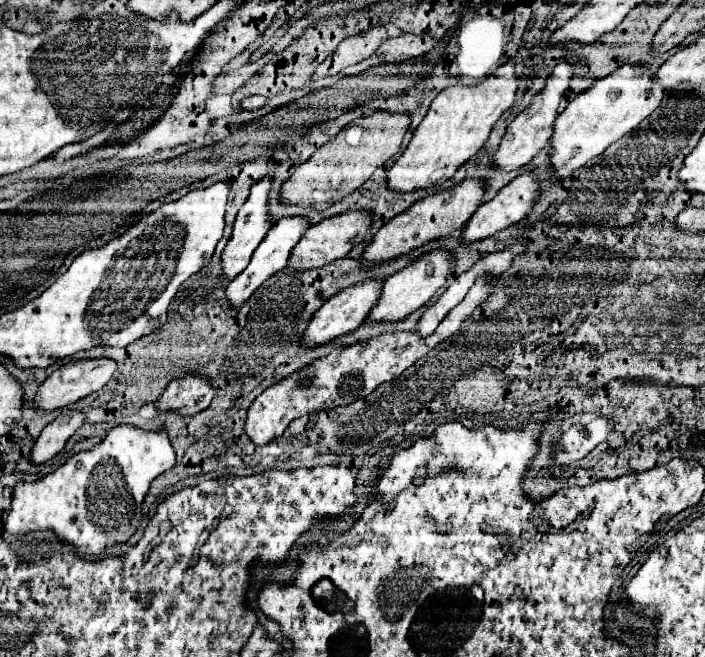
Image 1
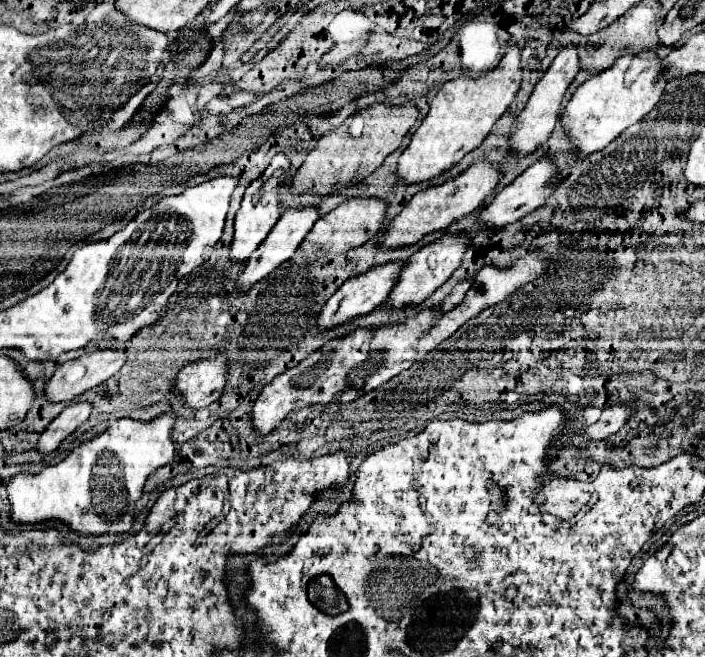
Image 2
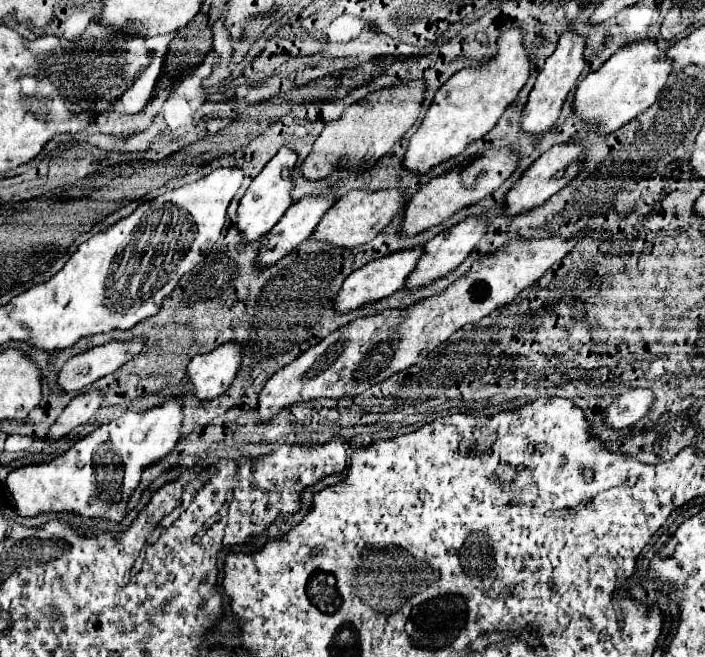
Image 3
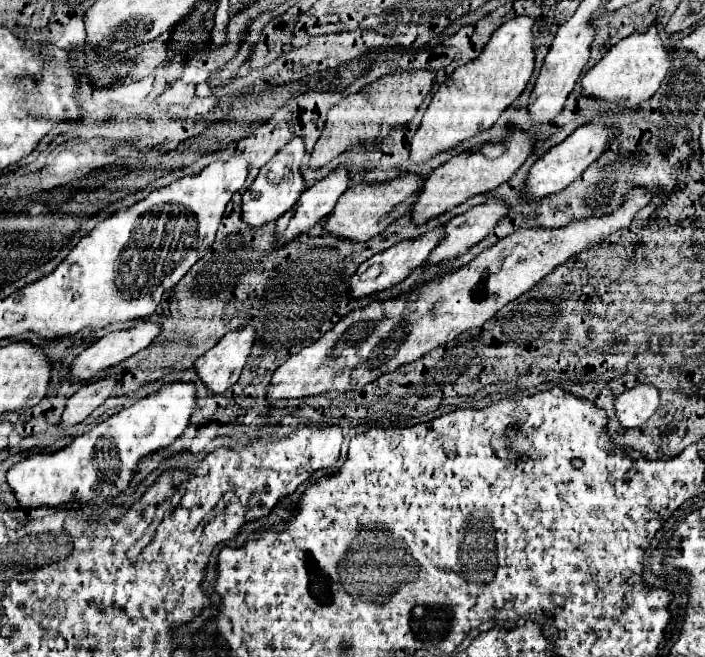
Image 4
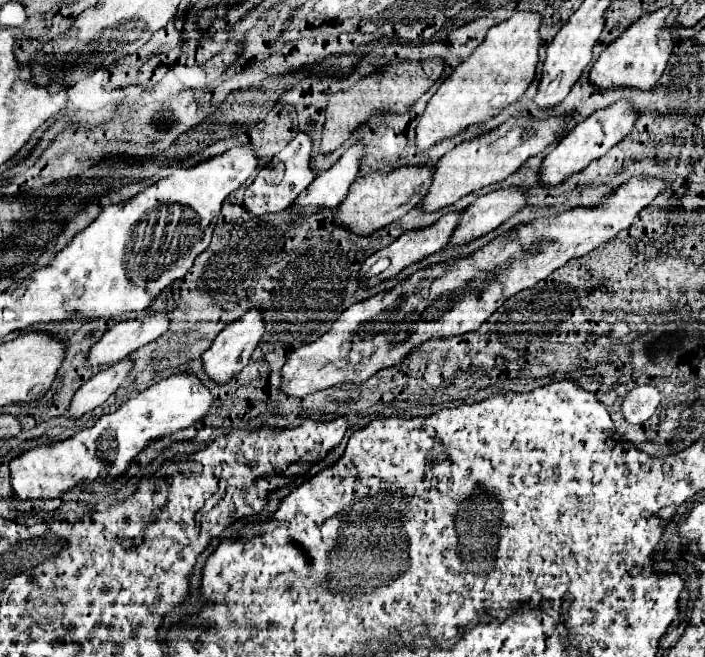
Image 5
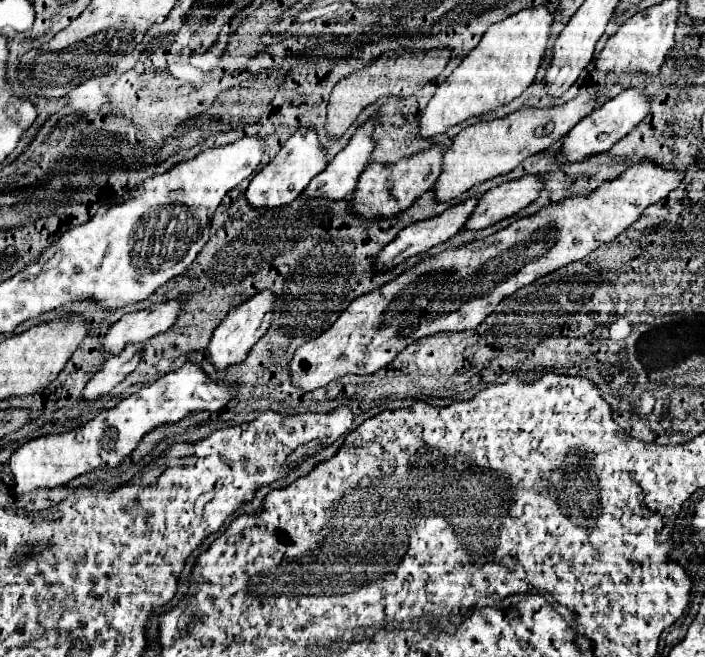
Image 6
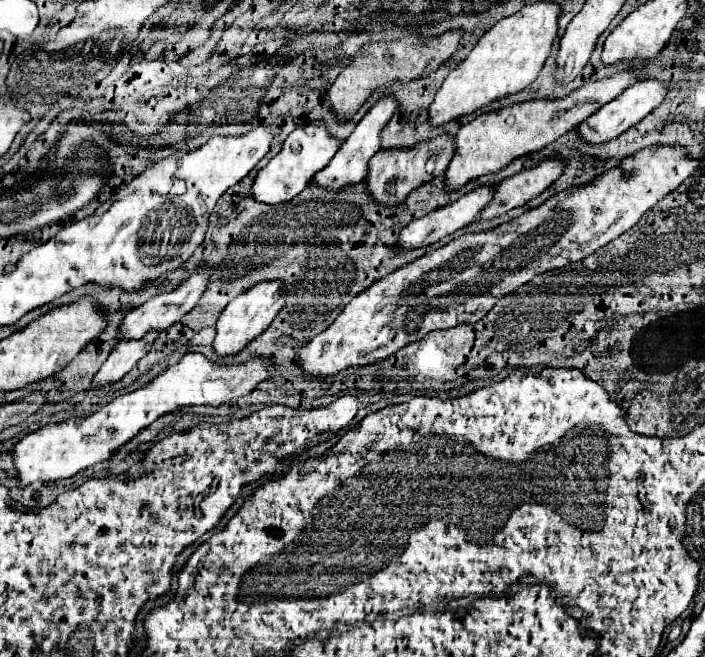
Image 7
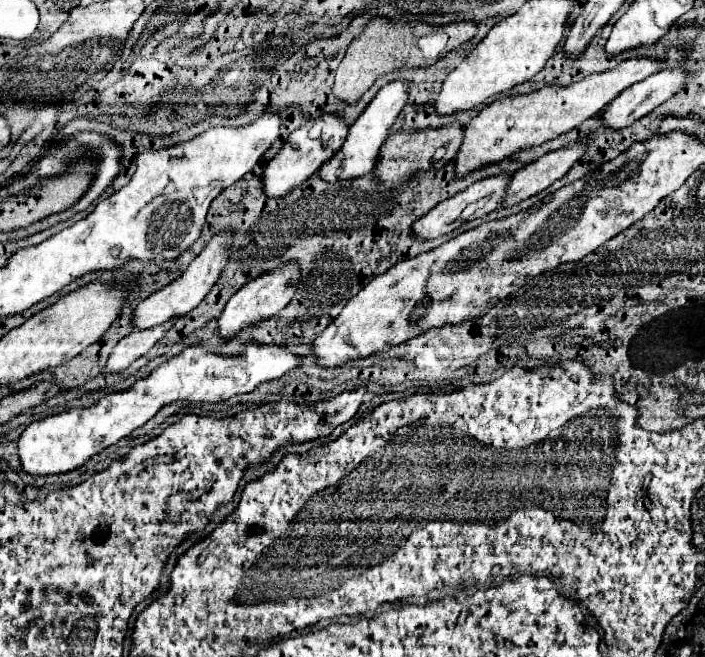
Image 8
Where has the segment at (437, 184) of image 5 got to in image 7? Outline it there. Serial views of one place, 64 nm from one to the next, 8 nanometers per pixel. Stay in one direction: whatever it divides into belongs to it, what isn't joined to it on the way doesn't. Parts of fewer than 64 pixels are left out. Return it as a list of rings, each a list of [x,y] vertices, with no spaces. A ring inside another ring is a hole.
[[[626,70],[598,82],[590,80],[562,100],[532,100],[532,102],[516,104],[512,108],[498,110],[498,112],[480,114],[476,120],[462,126],[456,134],[454,158],[450,160],[444,174],[446,190],[448,192],[460,190],[470,180],[476,180],[486,174],[494,174],[506,168],[512,160],[542,150],[544,146],[552,144],[560,136],[568,134],[572,128],[576,128],[580,122],[592,116],[592,112],[602,108],[608,100],[616,98],[626,86],[630,86],[636,80],[638,80],[638,74]]]

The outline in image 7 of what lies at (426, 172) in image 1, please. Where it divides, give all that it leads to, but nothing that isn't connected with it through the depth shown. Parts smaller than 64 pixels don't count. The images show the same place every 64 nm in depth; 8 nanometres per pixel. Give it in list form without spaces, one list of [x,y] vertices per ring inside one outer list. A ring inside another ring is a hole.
[[[554,2],[526,4],[520,12],[496,22],[472,48],[468,58],[460,62],[438,88],[428,108],[428,124],[444,126],[452,120],[468,116],[500,98],[522,92],[530,86],[548,58],[554,38],[558,36],[560,6]]]

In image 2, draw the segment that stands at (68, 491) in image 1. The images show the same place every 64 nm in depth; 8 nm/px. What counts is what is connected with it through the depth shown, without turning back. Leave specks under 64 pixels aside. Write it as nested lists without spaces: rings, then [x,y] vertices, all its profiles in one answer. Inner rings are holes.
[[[162,414],[150,422],[130,418],[114,420],[104,434],[80,444],[66,460],[40,474],[18,474],[8,484],[10,504],[14,500],[12,524],[44,524],[62,522],[76,534],[124,534],[130,532],[136,520],[136,502],[148,476],[174,462],[174,446],[170,432],[174,426],[172,414]]]

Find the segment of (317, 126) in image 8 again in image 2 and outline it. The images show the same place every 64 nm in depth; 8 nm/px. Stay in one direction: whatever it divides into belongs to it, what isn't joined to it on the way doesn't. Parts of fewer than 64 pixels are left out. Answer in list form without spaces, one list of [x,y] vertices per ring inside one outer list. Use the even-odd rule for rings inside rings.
[[[276,154],[270,166],[266,168],[266,172],[246,188],[240,210],[236,212],[236,218],[234,218],[234,238],[230,242],[230,254],[228,254],[232,262],[248,262],[250,254],[260,246],[260,242],[268,236],[272,226],[278,222],[282,214],[282,206],[278,206],[278,190],[284,186],[288,168],[290,168],[288,156]]]

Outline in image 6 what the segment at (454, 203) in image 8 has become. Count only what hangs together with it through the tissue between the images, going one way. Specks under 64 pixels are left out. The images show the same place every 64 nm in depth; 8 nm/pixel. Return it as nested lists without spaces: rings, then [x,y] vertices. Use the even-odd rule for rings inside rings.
[[[470,198],[470,200],[466,200],[466,202],[458,204],[458,206],[448,208],[446,212],[442,212],[442,214],[436,216],[436,218],[430,218],[430,220],[416,222],[416,224],[412,224],[412,226],[406,226],[406,228],[396,236],[396,240],[392,240],[388,246],[384,246],[384,248],[380,250],[380,256],[376,256],[376,262],[384,262],[384,270],[392,270],[394,266],[406,262],[408,258],[412,258],[412,256],[416,256],[416,254],[422,254],[422,252],[426,252],[426,250],[430,250],[430,248],[434,248],[434,246],[438,246],[438,244],[450,240],[450,238],[466,224],[466,220],[470,218],[472,210],[476,208],[476,202],[478,202],[476,198]]]

